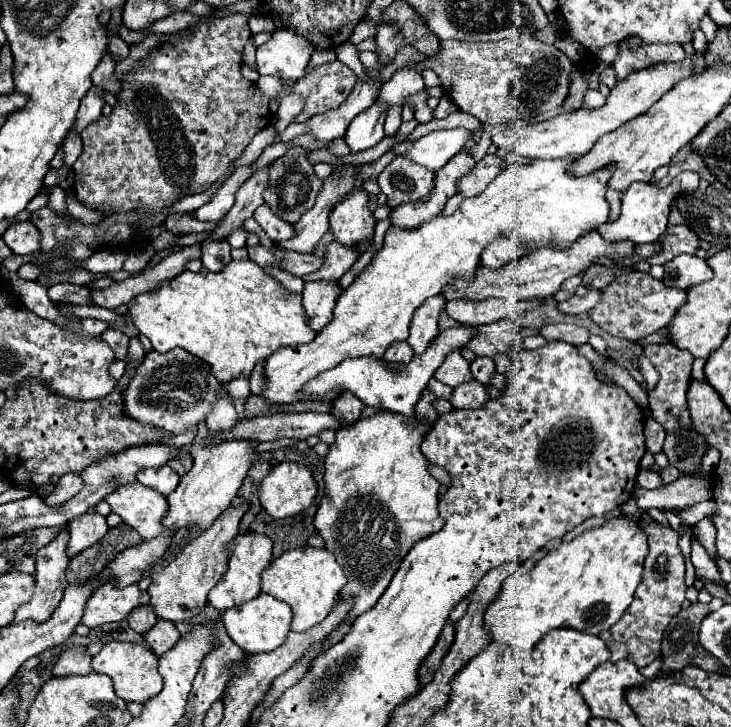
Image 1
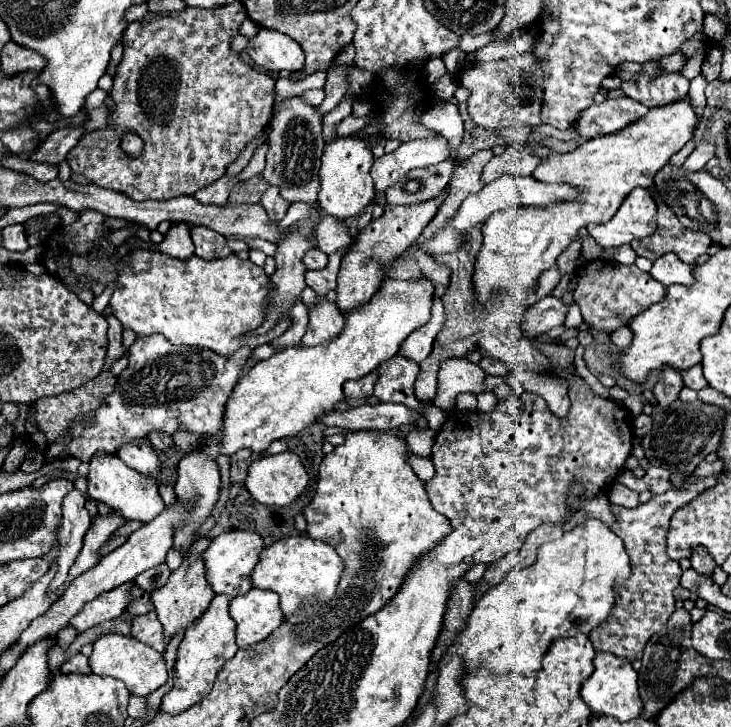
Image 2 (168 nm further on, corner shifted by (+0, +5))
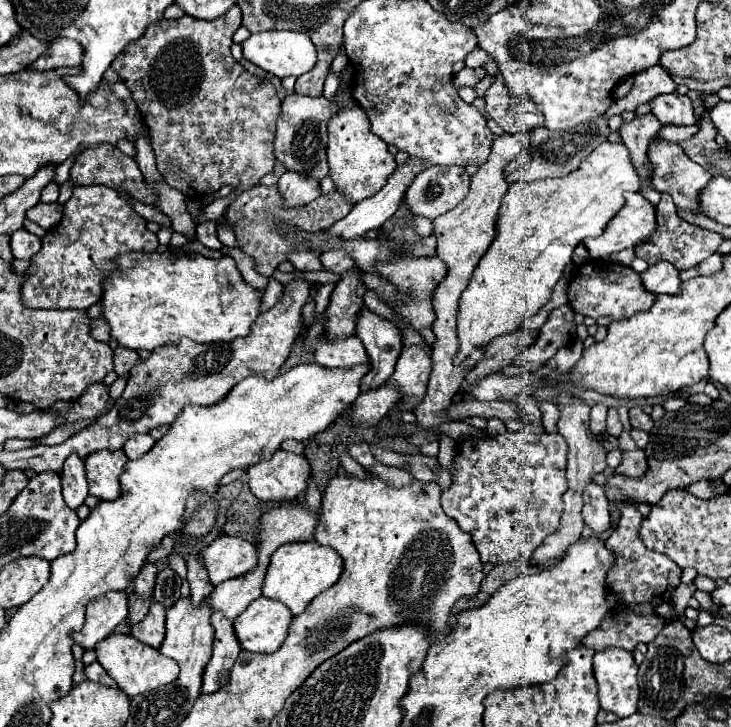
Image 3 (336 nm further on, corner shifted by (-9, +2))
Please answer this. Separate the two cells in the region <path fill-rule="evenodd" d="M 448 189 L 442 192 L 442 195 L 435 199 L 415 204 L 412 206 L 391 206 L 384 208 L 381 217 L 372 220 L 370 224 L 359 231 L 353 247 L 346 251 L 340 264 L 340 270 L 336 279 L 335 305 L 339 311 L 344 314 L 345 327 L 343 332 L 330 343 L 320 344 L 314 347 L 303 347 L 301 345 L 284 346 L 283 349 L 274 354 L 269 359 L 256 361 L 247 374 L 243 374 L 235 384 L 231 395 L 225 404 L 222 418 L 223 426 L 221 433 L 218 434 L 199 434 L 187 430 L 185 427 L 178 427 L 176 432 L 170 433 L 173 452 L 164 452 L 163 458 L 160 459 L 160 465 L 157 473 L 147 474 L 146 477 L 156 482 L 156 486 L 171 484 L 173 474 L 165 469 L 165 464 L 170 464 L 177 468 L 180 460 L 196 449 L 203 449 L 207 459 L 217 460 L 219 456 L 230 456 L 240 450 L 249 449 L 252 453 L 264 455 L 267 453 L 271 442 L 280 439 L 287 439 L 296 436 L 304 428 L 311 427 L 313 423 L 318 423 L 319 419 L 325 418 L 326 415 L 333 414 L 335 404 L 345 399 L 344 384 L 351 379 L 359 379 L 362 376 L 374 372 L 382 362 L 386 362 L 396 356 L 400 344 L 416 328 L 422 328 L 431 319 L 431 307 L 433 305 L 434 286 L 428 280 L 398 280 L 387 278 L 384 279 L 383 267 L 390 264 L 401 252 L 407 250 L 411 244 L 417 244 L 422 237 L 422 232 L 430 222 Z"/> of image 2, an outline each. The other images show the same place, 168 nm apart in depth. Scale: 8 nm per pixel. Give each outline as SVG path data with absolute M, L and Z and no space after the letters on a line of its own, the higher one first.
M445 189L442 195L428 200L428 202L422 202L422 204L398 207L388 205L384 208L385 211L381 217L372 220L366 228L359 231L353 247L346 251L341 260L334 288L337 292L335 305L342 314L348 314L351 310L367 304L372 299L384 281L383 267L400 256L401 252L407 250L411 244L418 243L425 226L435 217L447 192L448 189Z
M387 278L382 281L380 289L372 296L372 299L344 314L345 327L343 332L330 343L320 344L314 347L303 347L301 345L284 346L283 349L269 359L256 361L247 374L243 374L235 384L231 395L225 404L222 418L223 426L218 434L199 434L178 427L176 432L170 433L173 452L164 452L160 459L157 473L147 474L146 477L156 482L156 486L171 484L173 474L165 469L165 464L177 468L180 460L196 449L203 449L207 459L217 460L219 456L230 456L240 450L249 449L252 453L264 455L267 453L271 442L296 436L304 428L318 423L319 419L333 414L335 404L345 399L344 384L351 379L359 379L362 376L374 372L382 362L386 362L396 356L400 344L416 328L422 328L431 319L431 307L433 305L434 286L428 280L398 280Z

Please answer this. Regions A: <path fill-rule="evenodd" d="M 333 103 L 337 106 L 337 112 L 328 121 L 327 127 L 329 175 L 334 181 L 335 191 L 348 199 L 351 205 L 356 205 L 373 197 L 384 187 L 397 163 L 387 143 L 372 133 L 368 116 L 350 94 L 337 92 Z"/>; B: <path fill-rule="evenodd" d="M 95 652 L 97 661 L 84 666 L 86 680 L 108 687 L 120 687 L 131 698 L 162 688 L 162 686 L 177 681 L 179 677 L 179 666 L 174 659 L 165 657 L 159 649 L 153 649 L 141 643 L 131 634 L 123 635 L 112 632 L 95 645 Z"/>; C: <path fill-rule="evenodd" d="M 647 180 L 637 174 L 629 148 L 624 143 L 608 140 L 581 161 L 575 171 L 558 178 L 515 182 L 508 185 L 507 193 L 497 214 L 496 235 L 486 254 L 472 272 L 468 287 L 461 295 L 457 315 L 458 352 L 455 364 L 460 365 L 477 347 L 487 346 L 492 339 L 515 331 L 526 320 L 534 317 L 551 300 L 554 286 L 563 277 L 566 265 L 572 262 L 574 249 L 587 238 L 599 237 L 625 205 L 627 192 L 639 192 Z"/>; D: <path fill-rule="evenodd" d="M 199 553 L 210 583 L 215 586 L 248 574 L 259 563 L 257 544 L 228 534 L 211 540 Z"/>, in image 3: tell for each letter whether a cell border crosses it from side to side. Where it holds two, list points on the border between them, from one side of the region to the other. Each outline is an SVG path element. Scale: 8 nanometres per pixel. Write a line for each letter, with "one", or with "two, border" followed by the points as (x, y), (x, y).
A: one
B: two, border (97, 659), (97, 662), (117, 685)
C: one
D: one

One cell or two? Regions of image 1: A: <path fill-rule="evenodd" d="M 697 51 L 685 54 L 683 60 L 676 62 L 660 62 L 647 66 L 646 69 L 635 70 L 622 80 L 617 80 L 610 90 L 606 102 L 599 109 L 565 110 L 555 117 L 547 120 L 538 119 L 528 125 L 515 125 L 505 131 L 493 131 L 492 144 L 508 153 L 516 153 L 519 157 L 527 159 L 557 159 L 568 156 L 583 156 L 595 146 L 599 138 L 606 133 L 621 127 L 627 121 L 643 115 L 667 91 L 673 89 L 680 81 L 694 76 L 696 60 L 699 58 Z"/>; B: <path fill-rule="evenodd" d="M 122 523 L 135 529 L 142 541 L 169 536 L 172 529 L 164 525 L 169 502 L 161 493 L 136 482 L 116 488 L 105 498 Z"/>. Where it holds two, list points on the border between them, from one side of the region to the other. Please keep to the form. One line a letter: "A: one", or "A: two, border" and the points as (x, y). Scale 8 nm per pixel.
A: one
B: one

